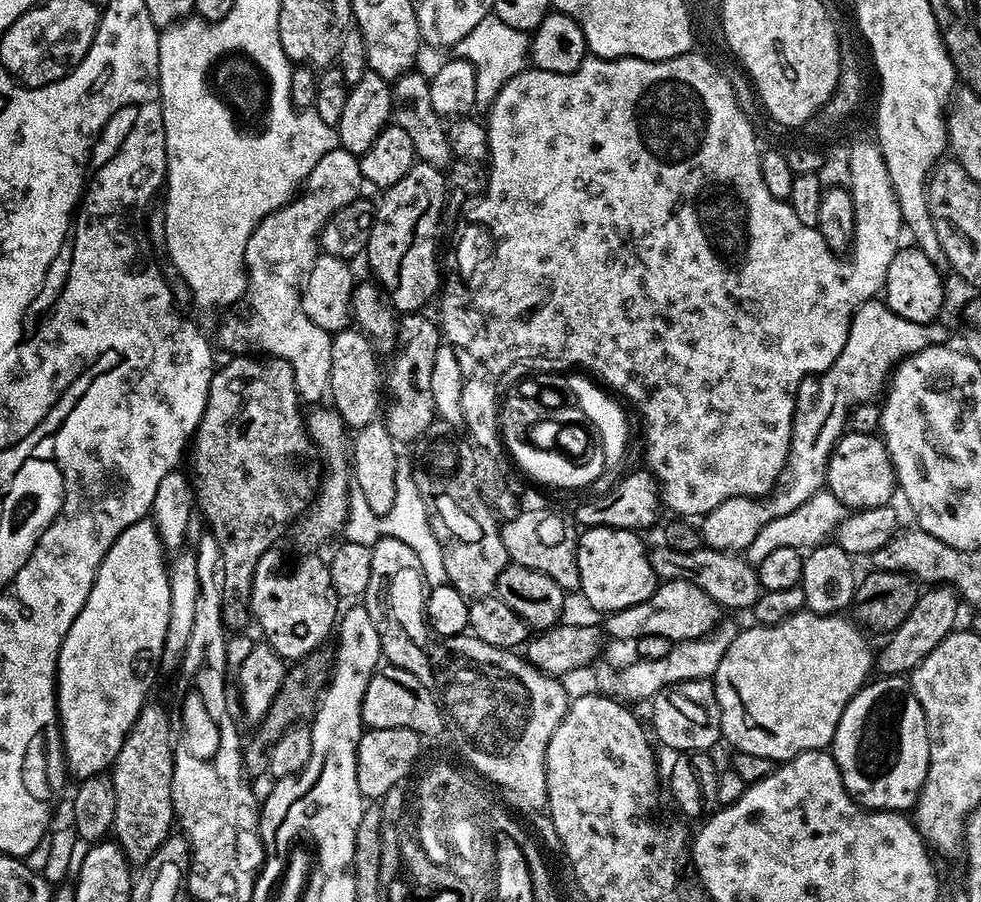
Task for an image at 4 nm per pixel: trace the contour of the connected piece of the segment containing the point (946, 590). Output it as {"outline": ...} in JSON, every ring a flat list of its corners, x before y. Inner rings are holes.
{"outline":[[932,586,921,591,920,597,914,602,914,610,906,614,906,622,898,625,895,632,887,637,884,649,875,653,875,671,881,677,910,674,927,658,930,650,937,648,950,633,957,631,956,619,960,616,960,608,962,601,951,586]]}

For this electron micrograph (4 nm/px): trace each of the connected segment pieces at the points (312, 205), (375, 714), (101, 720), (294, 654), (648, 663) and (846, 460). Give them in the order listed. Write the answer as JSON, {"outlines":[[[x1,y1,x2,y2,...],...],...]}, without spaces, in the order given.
{"outlines":[[[337,146,318,158,318,166,310,170,303,185,305,196,297,195,264,217,248,239,244,251,246,301,252,311,248,324,244,320,228,320,220,328,222,347,244,350,249,344,257,348,252,349,257,353,286,361,294,370,296,393,308,406,319,405,323,401,320,399,329,395,333,333,310,322,306,310,302,310,302,281,308,274,308,267,316,260,320,232,326,222,342,206,361,199,360,187,365,187,365,184,359,159,346,149]],[[381,667,370,678,362,698,362,718,368,728,405,728,414,730,422,738,436,738,445,728,445,721,432,703,435,695,421,680,405,668]],[[145,518,134,522,110,546,110,550,102,558,98,574,92,583,90,594,70,630,60,647,58,654,58,666,56,667,56,714,60,717,60,738,62,741,62,756,68,759,68,768,76,775,77,781,85,780,91,776,98,776,107,773,116,760,118,750,122,750,122,742,128,737,129,730,134,726,138,714,144,709,145,704,149,703,150,696,148,691,152,688,152,664,159,661,163,652,163,640,166,638,167,622,170,621,170,586,168,585,169,569,166,567,166,549,160,543,160,536,151,519]],[[273,550,262,554,258,558,258,566,254,570,252,579,252,599,250,601,250,612,254,617,254,624,264,631,263,643,273,648,285,662,295,662,306,658,311,652,317,651,324,639,333,635,338,624,338,597,334,586,330,582,330,570,327,563,316,556,304,556,293,568,284,568,284,560]],[[724,622,707,636,699,636,696,640,681,640,673,643,670,654,666,654,666,658,633,659,633,664,619,669,619,695,628,702,633,702,632,700,648,702,653,696,657,696,663,688,668,688,671,684,677,684,683,680,709,679,718,670,718,662,722,662,722,654,726,654,730,642,734,642,737,631,737,625]],[[846,431,830,454,826,488,848,510,881,507,889,502,898,488,898,481,896,466,892,463,883,439,876,434]]]}

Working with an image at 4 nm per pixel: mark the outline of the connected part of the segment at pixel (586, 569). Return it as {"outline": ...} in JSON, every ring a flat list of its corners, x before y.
{"outline":[[584,528,579,533,576,542,578,554,578,574,580,575,579,595,588,599,592,608,597,608,600,614,617,612,626,606,634,606,638,602,646,602,650,594,658,587,658,577,648,560,649,549,644,548,640,541,641,533,631,528]]}

